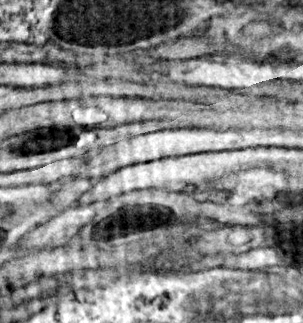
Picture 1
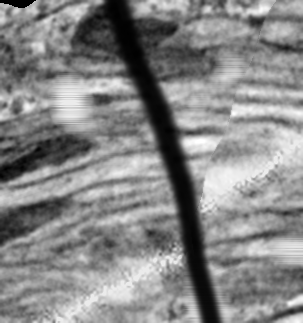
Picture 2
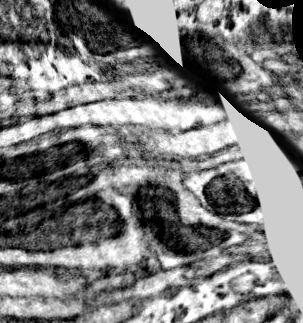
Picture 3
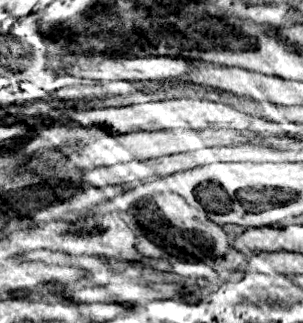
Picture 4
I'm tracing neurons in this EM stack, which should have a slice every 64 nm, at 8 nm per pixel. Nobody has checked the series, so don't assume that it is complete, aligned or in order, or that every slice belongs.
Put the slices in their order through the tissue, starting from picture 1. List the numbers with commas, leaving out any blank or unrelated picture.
1, 2, 4, 3

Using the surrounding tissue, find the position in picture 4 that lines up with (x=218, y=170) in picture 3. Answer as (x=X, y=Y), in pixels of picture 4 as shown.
(x=209, y=167)

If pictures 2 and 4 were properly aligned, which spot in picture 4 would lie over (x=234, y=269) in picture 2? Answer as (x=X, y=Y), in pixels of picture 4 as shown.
(x=242, y=282)

